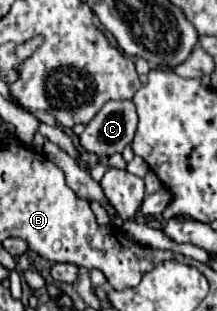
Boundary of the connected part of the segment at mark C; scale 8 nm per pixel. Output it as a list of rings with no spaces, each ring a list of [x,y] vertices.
[[[110,100],[106,106],[86,124],[80,134],[80,146],[88,154],[96,154],[100,162],[108,156],[124,152],[136,134],[136,108],[132,100]]]

